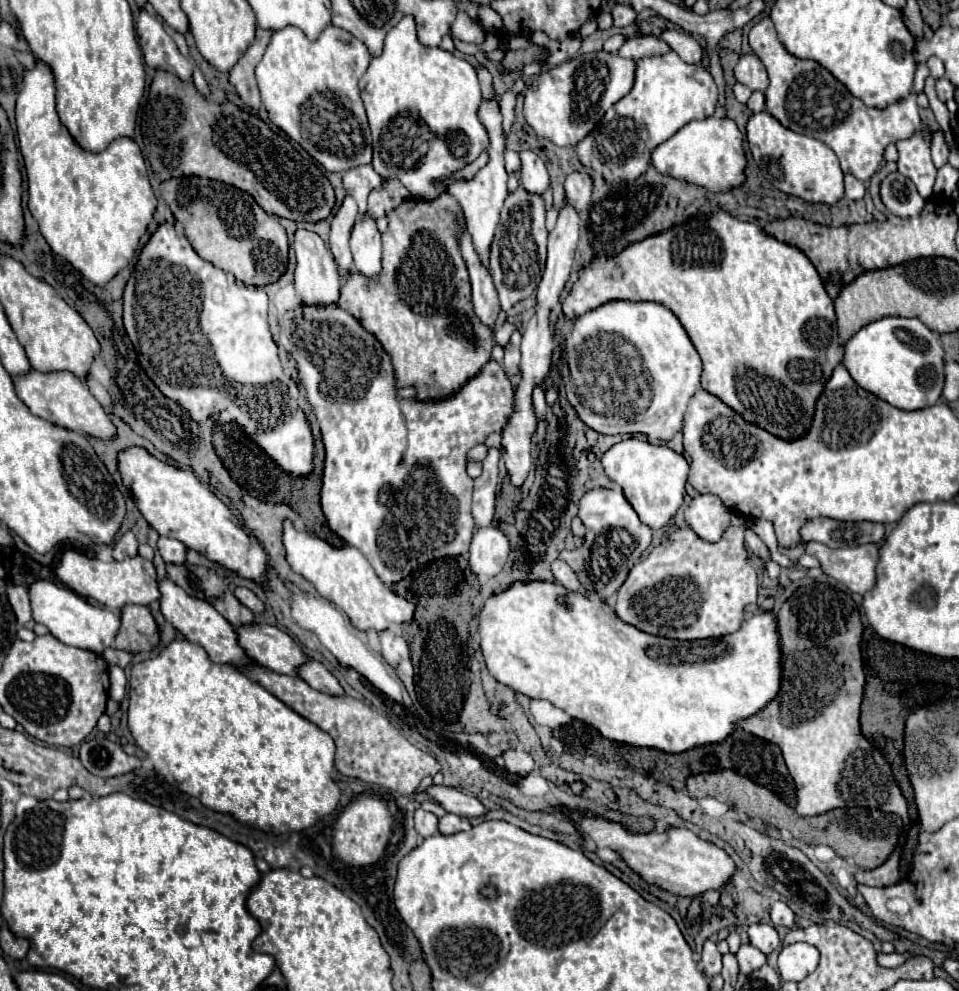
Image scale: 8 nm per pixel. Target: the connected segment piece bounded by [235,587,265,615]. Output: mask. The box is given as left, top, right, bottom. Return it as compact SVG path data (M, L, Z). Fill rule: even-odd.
M235 587L235 597L245 605L245 607L249 607L251 611L257 611L255 615L259 615L259 613L263 613L263 603L261 603L261 599L251 591L251 589L247 589L247 587Z

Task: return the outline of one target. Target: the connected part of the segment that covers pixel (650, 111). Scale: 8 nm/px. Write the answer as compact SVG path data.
M675 51L661 57L645 57L637 61L633 89L617 101L601 119L597 131L577 145L577 157L585 167L599 171L607 181L633 181L645 173L651 151L675 135L693 119L707 119L717 105L717 87L703 63L685 63Z

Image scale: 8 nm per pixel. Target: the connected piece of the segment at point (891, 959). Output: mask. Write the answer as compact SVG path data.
M879 953L877 955L877 961L881 967L899 967L903 965L909 957L913 957L913 953L891 953L891 955L885 955L885 953Z

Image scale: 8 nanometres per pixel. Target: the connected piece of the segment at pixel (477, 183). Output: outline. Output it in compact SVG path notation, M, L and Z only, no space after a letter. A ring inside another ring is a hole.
M497 97L481 101L479 121L487 127L487 133L489 133L489 147L485 149L489 153L489 161L473 179L455 181L447 187L447 191L459 201L459 205L461 205L465 217L467 217L467 231L471 233L473 245L475 245L483 265L487 267L489 265L489 245L491 245L491 239L493 239L493 233L495 233L495 227L497 227L497 221L499 221L499 211L501 211L503 201L509 193L507 191L507 171L505 171L505 165L503 165L503 153L507 149L507 145L505 145L507 139L505 139L505 131L503 131L503 115L501 115Z

